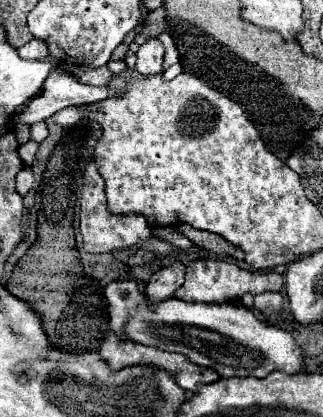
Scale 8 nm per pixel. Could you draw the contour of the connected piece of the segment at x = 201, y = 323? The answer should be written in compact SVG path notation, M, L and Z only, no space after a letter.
M134 280L110 282L104 294L114 332L124 330L132 342L184 354L198 366L214 368L222 378L264 378L276 370L284 370L288 374L304 370L304 348L292 338L292 334L280 326L258 320L246 306L206 302L192 304L176 298L168 298L152 306L146 304L146 298Z

